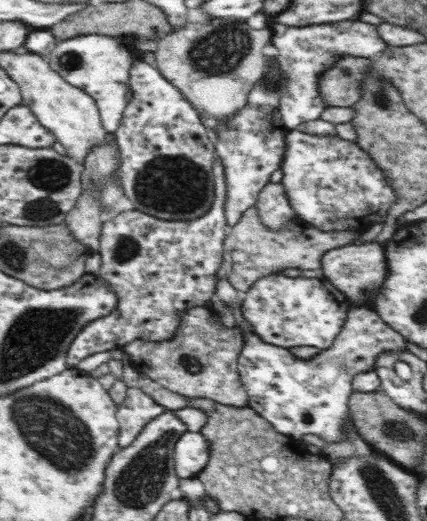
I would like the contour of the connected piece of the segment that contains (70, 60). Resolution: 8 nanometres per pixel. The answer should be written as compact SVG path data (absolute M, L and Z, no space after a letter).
M90 34L57 41L54 49L45 57L48 64L70 85L83 89L94 98L100 121L109 133L116 131L126 109L126 93L130 71L135 57L141 52L135 49L132 40L125 37L109 37L104 34Z

